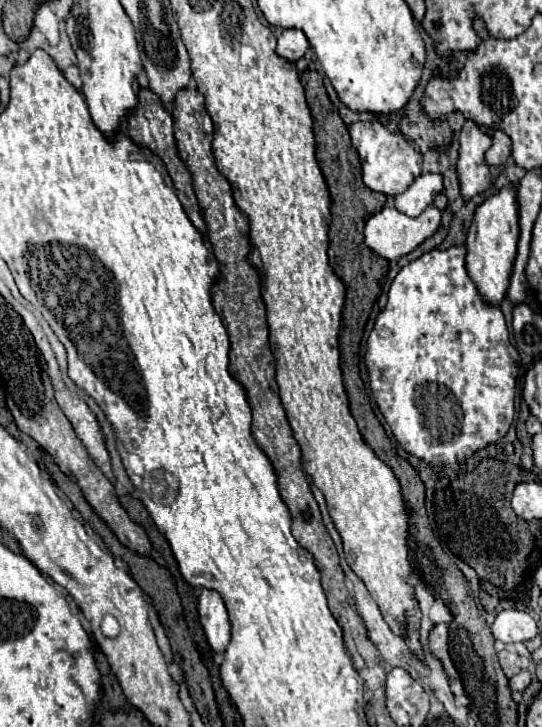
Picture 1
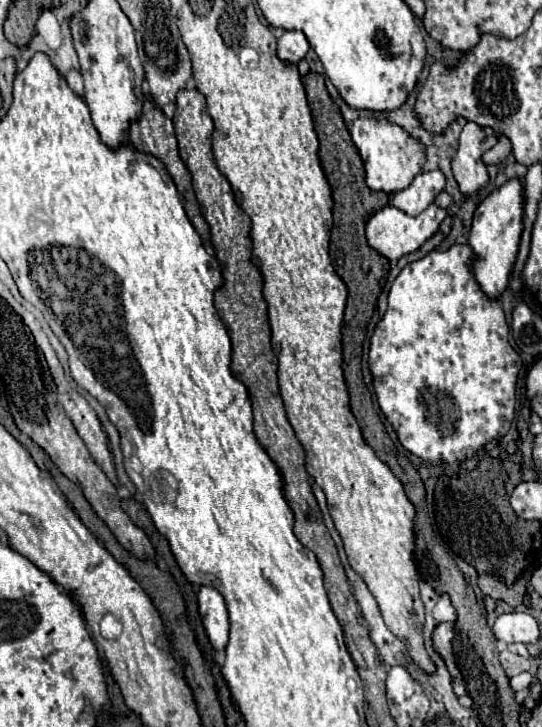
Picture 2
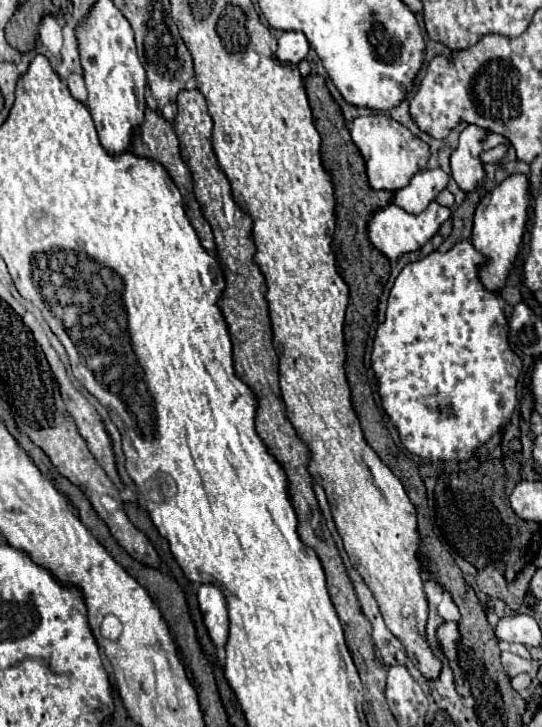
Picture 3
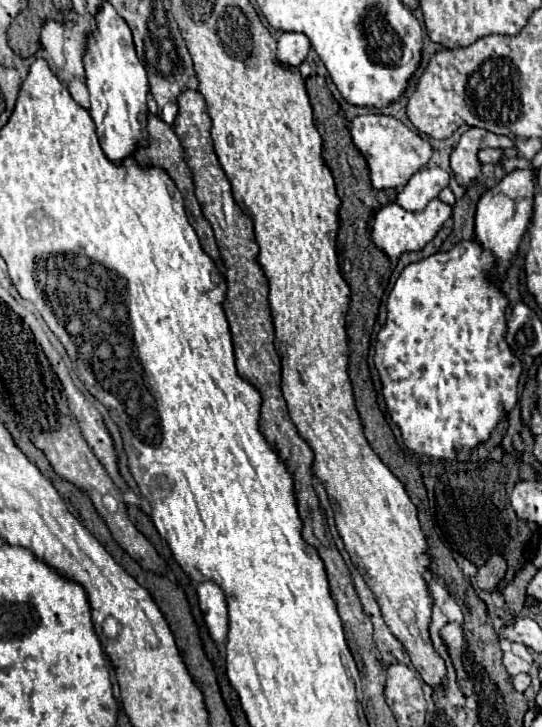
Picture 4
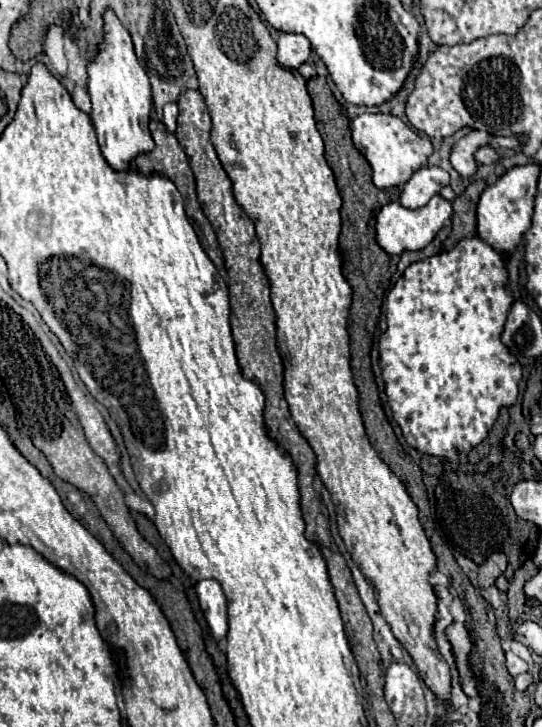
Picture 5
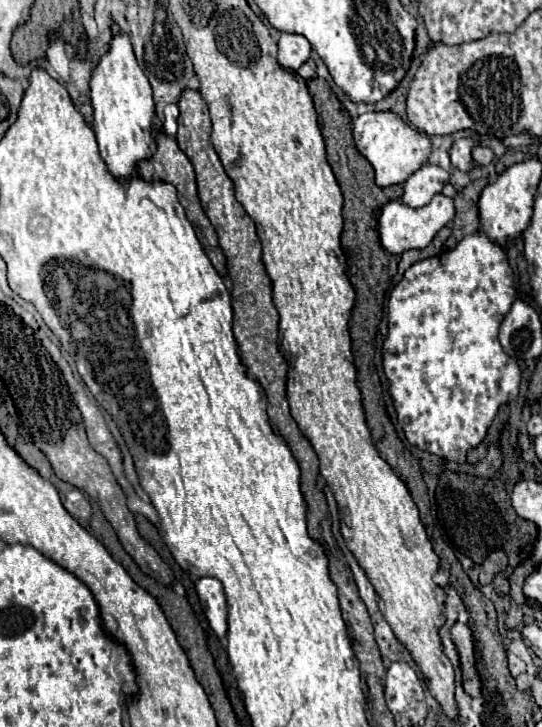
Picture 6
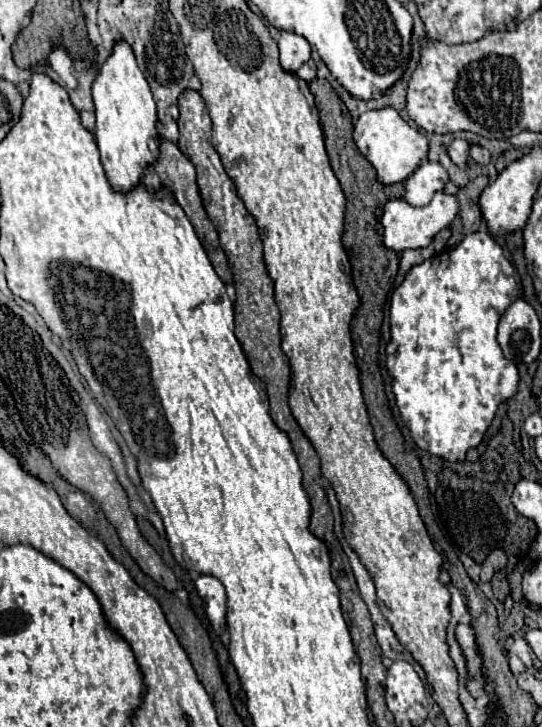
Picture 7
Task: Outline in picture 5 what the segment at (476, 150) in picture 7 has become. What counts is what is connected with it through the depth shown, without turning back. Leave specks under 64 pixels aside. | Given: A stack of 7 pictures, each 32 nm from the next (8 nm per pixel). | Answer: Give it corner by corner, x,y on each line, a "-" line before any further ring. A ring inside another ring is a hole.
480,148
476,152
476,160
478,164
492,164
492,162
498,162
498,152
494,148

